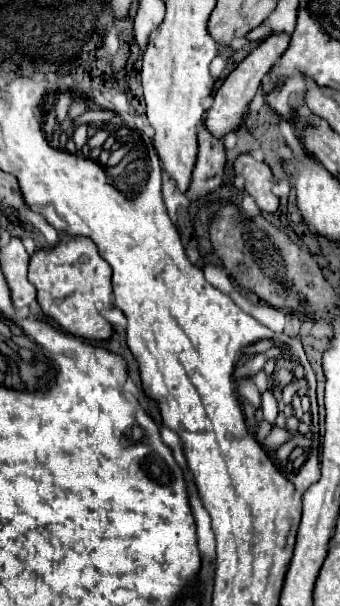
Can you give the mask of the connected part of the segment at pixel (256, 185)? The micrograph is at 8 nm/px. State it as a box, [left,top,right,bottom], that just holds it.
[234,154,278,212]

